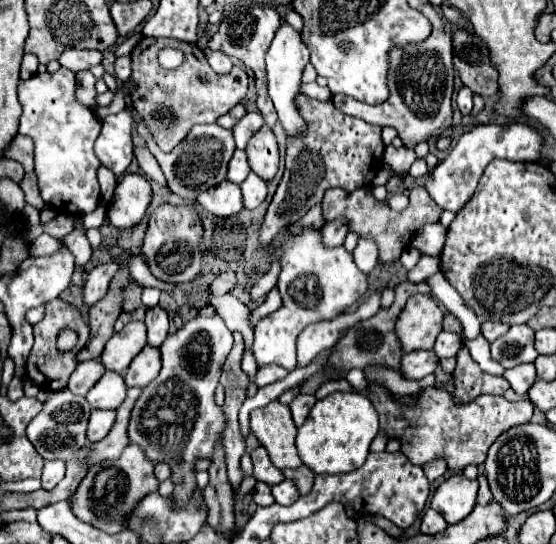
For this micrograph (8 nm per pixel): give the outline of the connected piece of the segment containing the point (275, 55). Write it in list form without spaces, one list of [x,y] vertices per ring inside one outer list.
[[[282,23],[266,51],[266,73],[268,73],[268,95],[274,101],[278,119],[286,131],[286,135],[300,135],[304,131],[304,119],[298,115],[294,99],[298,95],[298,87],[300,87],[300,75],[302,69],[308,63],[308,47],[302,43],[300,33],[288,25]]]

